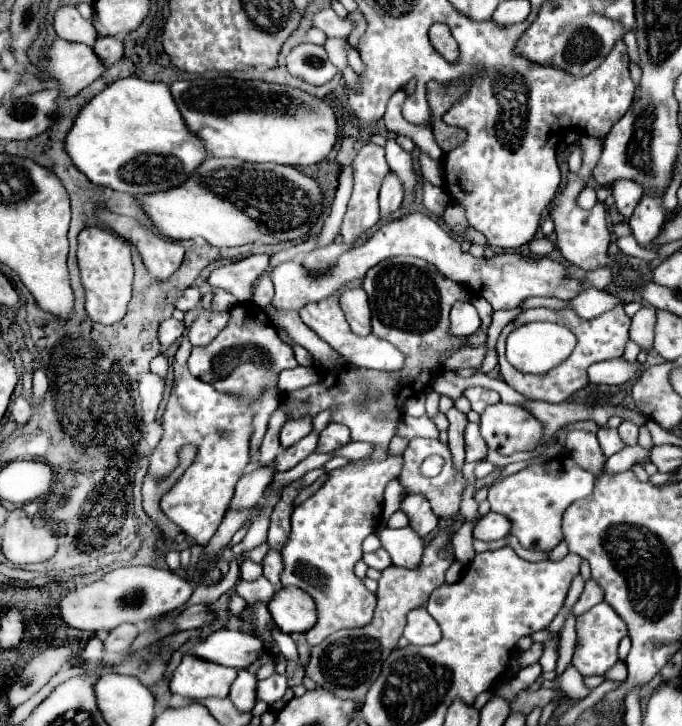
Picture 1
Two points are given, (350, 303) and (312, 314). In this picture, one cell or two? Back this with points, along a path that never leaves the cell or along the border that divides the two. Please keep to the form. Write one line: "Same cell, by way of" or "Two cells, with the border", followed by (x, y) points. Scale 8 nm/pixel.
Two cells, with the border (341, 293), (337, 303), (339, 303), (352, 332), (361, 337), (372, 334)

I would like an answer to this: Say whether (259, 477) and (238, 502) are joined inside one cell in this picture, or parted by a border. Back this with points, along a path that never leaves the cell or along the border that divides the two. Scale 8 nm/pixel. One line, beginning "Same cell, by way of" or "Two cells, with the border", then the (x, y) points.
Same cell, by way of (253, 491)

